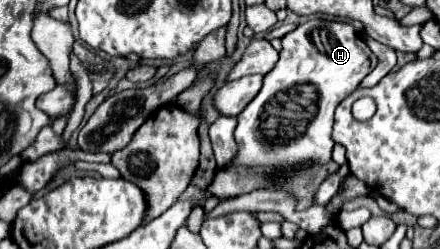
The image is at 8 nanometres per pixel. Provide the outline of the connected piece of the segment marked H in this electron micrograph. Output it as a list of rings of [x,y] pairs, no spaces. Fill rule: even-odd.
[[[311,19],[287,33],[281,39],[281,47],[283,49],[275,69],[265,75],[261,91],[237,117],[237,155],[223,169],[217,169],[215,179],[205,189],[205,197],[217,197],[219,201],[239,197],[257,189],[265,189],[267,185],[277,183],[281,177],[287,177],[291,171],[301,171],[305,165],[327,165],[335,145],[331,139],[335,107],[371,73],[371,59],[375,69],[375,57],[371,49],[349,23]],[[297,83],[299,87],[293,87]],[[289,87],[291,91],[287,91]],[[277,91],[283,99],[287,99],[287,121],[293,121],[293,137],[279,139],[279,143],[291,141],[287,147],[267,147],[267,143],[259,139],[259,115],[263,113],[263,103],[267,103],[271,95],[277,97]]]

